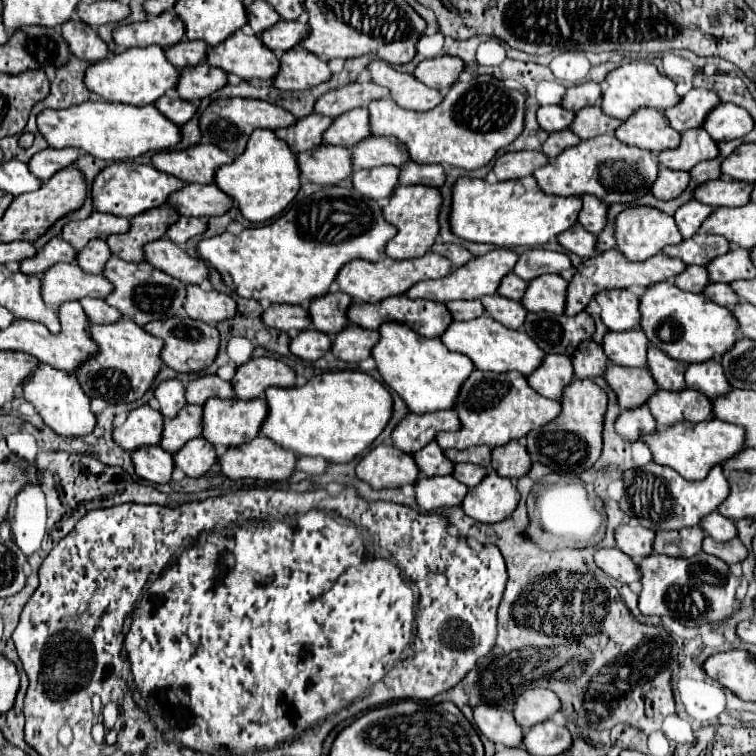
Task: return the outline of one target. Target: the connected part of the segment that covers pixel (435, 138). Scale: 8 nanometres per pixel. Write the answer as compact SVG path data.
M476 75L470 83L454 83L438 109L418 113L402 109L392 99L382 99L372 101L368 111L372 133L402 141L416 163L446 163L472 171L488 165L500 149L508 147L524 131L526 97L506 89L492 75Z

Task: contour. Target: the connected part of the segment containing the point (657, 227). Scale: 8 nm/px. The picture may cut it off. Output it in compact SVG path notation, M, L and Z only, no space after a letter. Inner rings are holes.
M628 207L616 219L616 239L618 251L630 261L646 261L652 255L658 255L666 245L678 245L682 235L674 219L654 207Z

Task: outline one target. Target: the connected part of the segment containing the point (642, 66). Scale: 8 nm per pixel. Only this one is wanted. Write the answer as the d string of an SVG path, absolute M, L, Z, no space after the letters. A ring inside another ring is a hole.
M628 63L620 65L606 77L606 87L602 91L602 111L616 117L616 119L628 119L632 117L640 107L652 107L658 111L664 111L668 107L674 107L680 103L680 95L676 93L676 85L672 79L662 75L656 65L652 63Z

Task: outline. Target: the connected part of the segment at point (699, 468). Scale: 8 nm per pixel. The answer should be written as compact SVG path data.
M714 419L702 423L682 423L674 429L656 431L654 435L644 437L644 441L652 449L656 463L676 469L688 481L702 481L714 465L722 465L724 461L746 449L746 429Z

